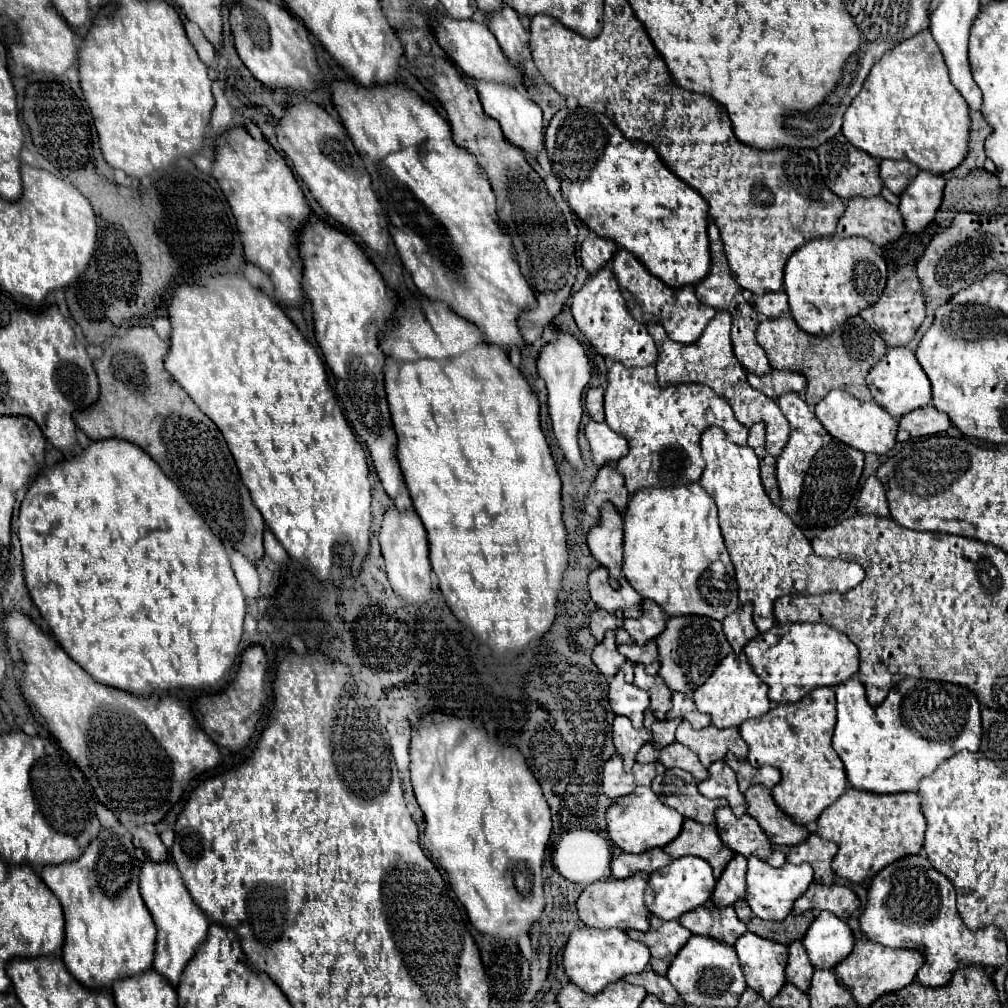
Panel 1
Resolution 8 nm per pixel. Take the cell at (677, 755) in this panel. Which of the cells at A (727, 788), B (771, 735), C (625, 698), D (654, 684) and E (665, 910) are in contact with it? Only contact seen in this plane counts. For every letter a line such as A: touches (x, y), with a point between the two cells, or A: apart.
A: touches (706, 778)
B: apart
C: apart
D: apart
E: apart

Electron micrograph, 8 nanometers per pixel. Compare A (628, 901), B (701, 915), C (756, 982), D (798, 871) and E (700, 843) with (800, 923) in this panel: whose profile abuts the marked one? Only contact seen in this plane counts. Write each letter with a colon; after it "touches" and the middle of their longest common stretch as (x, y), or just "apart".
A: apart
B: touches (738, 917)
C: touches (767, 939)
D: touches (761, 917)
E: apart

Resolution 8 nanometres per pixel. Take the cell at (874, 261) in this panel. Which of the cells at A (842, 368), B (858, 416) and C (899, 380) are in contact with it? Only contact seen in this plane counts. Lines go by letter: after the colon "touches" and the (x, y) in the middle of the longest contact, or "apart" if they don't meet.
A: touches (816, 334)
B: apart
C: apart

